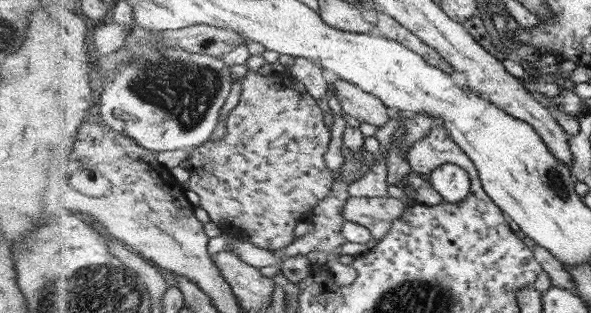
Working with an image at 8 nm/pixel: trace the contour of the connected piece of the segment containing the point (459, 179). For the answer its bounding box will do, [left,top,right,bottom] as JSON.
[428,163,470,202]

